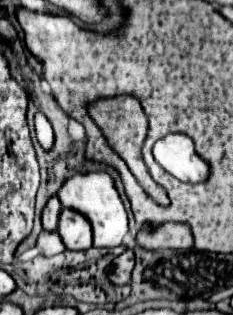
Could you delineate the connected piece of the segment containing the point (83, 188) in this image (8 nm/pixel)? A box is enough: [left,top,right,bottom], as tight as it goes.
[58,171,128,247]

